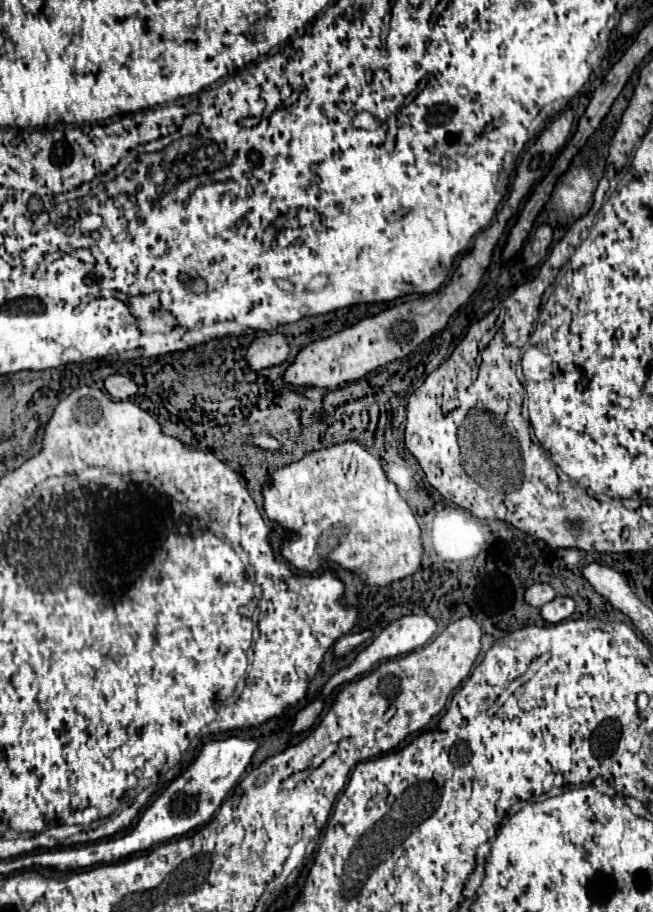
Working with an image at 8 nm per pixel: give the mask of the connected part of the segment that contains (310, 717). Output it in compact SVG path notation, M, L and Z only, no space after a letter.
M317 699L317 701L313 701L311 705L307 705L305 709L301 709L299 713L297 713L297 717L295 717L295 727L293 727L293 731L295 733L301 733L301 731L305 731L305 729L309 729L313 723L315 723L315 719L317 719L317 715L323 711L323 699Z

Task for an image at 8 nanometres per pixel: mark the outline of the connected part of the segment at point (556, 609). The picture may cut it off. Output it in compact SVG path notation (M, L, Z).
M555 597L555 601L549 601L541 609L541 617L549 623L561 623L569 619L575 611L575 601L571 597Z

